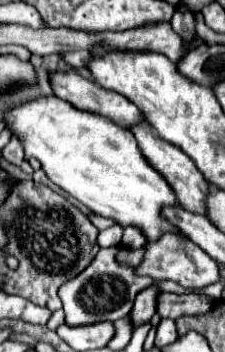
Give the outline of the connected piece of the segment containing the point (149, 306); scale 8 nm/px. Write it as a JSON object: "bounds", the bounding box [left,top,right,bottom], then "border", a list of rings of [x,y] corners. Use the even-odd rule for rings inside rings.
{"bounds":[130,282,160,326],"border":[[[154,282],[154,284],[150,284],[148,288],[144,288],[144,290],[136,296],[134,308],[132,308],[132,312],[130,312],[136,326],[142,324],[142,322],[148,322],[148,320],[156,314],[158,294],[160,294],[160,286],[158,286],[158,282]]]}

